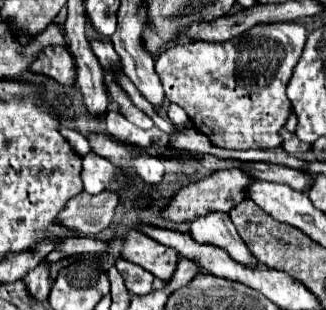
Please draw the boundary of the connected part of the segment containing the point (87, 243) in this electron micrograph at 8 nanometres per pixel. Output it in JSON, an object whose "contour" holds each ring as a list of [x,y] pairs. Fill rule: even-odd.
{"contour":[[[63,237],[61,241],[55,243],[55,249],[45,257],[45,261],[55,263],[67,255],[77,255],[77,253],[105,253],[107,245],[97,239],[89,237]]]}

